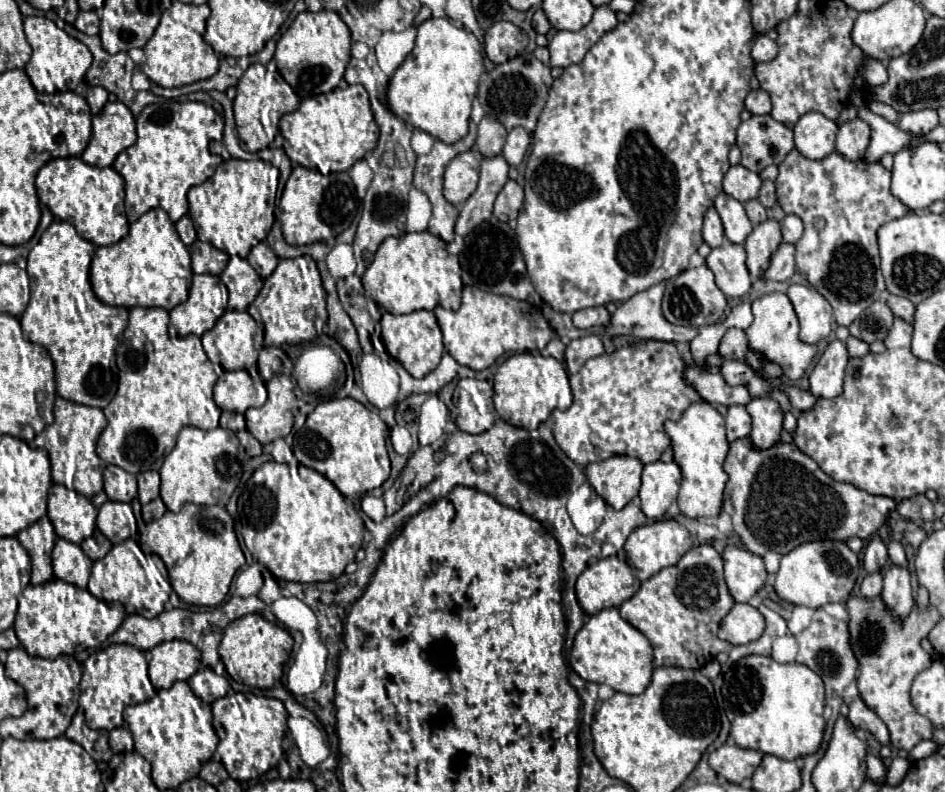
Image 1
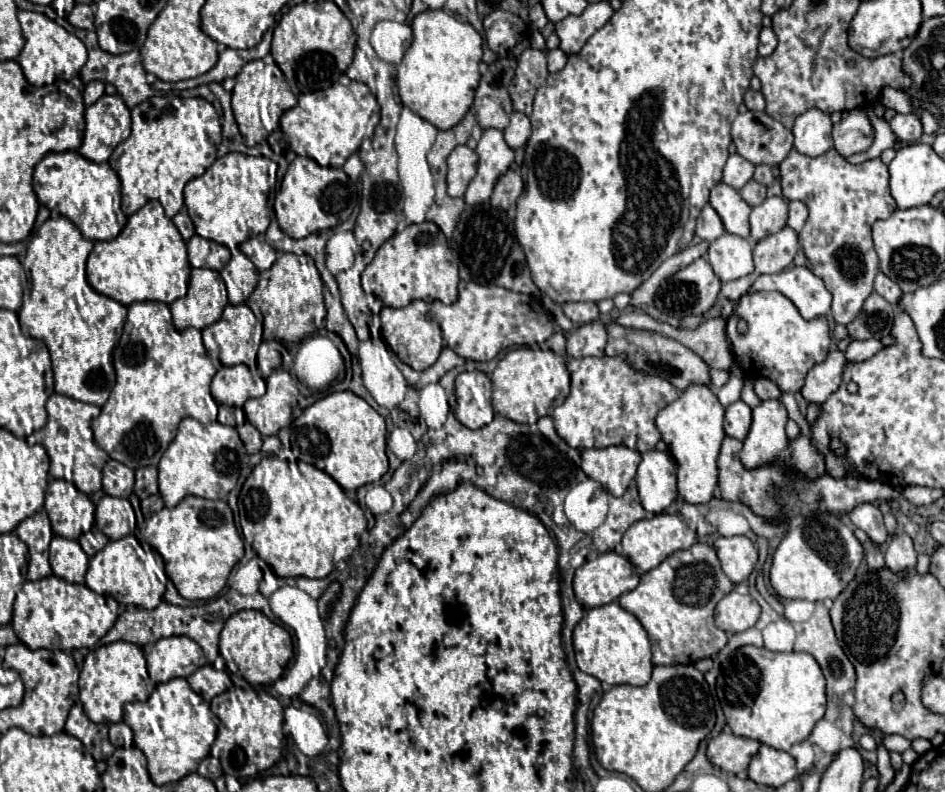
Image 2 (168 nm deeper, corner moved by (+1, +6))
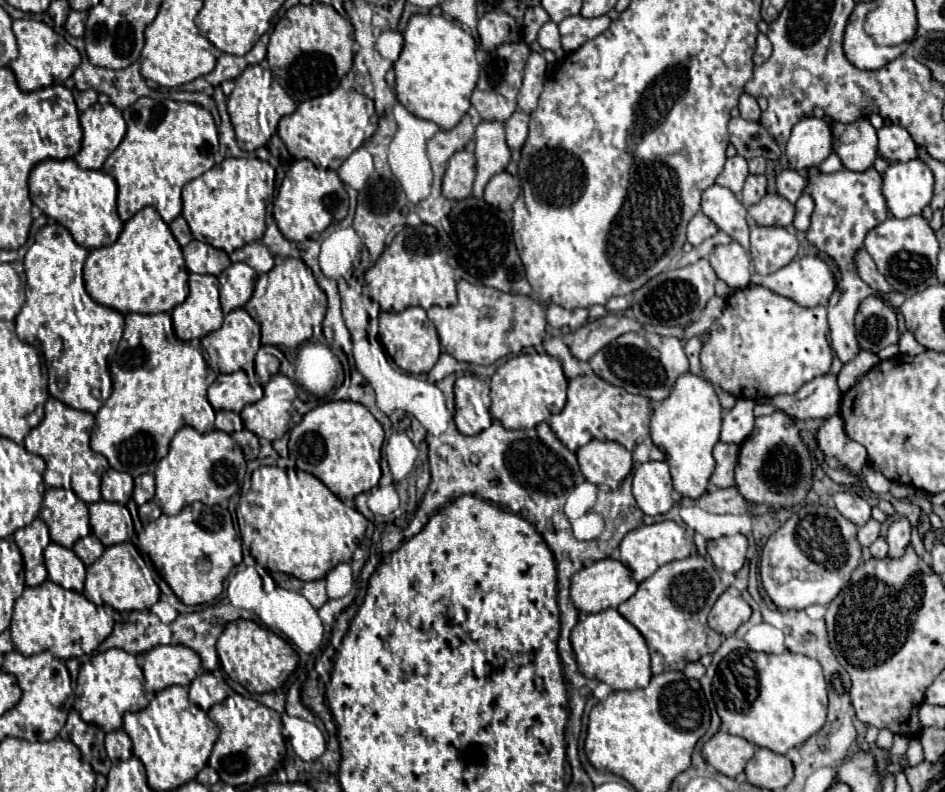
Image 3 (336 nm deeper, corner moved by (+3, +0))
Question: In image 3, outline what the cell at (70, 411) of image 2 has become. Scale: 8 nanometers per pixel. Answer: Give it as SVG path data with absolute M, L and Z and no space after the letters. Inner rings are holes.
M50 397L44 407L44 419L38 427L34 427L25 438L27 451L40 455L46 461L44 481L50 487L74 489L74 493L84 503L100 501L100 477L108 469L108 461L104 455L94 453L90 449L90 429L94 427L94 415L86 411L72 409L58 399Z

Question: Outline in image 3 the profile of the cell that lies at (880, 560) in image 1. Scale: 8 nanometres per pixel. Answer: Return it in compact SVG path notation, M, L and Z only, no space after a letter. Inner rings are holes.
M840 491L840 493L834 493L832 499L834 499L836 509L838 509L846 519L850 519L852 523L856 523L858 527L864 525L864 523L870 519L870 509L872 509L872 507L870 507L870 503L868 503L864 497L852 495L852 493L848 493L848 491Z

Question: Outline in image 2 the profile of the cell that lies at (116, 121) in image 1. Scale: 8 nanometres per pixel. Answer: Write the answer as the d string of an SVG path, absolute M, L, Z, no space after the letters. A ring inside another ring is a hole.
M102 95L84 113L86 133L78 153L90 161L108 161L120 141L130 135L130 111L118 95Z

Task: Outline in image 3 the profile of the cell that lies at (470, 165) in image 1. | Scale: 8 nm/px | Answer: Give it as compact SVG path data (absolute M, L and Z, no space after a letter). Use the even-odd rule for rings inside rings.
M456 151L450 157L448 169L442 181L442 195L448 199L464 199L472 193L472 181L476 175L476 161L474 153Z

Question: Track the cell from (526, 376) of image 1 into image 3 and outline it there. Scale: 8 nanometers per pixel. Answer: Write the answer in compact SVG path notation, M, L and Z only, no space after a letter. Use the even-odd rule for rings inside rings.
M548 353L516 355L500 365L490 379L490 413L506 429L532 429L564 409L567 387L568 379L556 357Z

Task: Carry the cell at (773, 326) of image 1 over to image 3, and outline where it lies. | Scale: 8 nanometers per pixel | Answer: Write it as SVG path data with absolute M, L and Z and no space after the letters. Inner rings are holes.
M748 285L746 289L738 289L734 295L730 295L726 299L726 307L722 311L722 315L712 323L710 327L710 339L704 345L702 353L700 353L700 367L702 367L702 375L712 383L722 387L726 393L734 395L734 397L742 397L742 399L762 399L762 397L774 397L774 395L782 395L782 393L796 393L804 383L812 381L814 377L826 375L830 371L830 363L832 363L832 347L828 343L828 319L826 319L826 307L800 307L794 299L788 299L784 295L776 295L774 291L760 287L760 285Z

